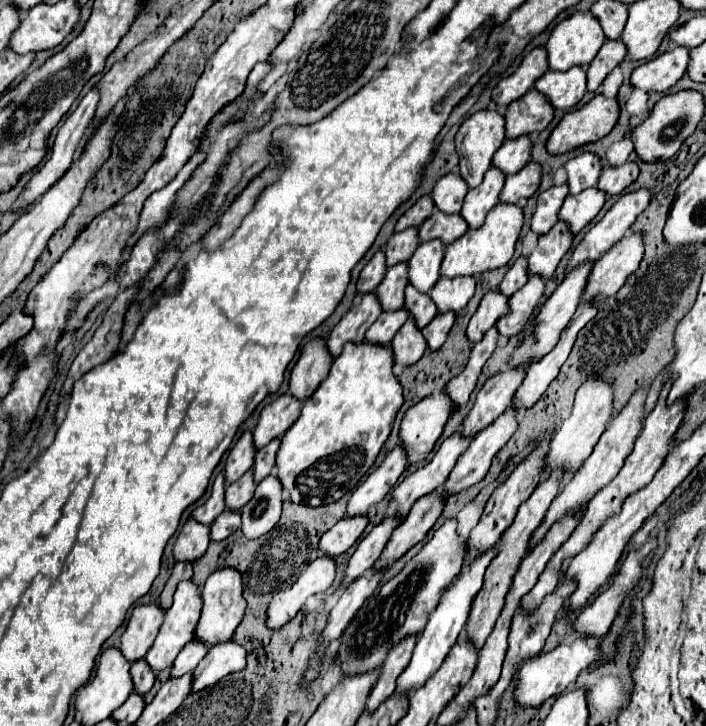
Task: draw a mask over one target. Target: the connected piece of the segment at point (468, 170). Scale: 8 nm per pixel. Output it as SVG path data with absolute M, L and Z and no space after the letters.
M480 110L464 120L456 134L456 152L460 156L460 176L468 188L480 186L502 142L504 118L496 110Z

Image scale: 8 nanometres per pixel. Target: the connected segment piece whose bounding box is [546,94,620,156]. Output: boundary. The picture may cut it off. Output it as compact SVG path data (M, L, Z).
M598 94L588 104L574 112L568 112L560 120L560 124L548 138L546 150L558 156L600 140L614 128L618 114L620 108L616 98L604 98Z

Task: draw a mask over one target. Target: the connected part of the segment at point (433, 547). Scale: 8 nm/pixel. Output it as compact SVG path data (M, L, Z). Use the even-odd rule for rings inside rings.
M456 518L446 520L434 532L430 542L426 542L424 548L412 560L408 560L406 566L360 608L360 614L356 614L356 622L352 622L352 626L348 626L348 630L344 630L342 634L338 664L342 666L344 674L352 676L358 672L380 668L388 650L396 642L400 642L400 638L406 638L408 634L420 634L424 630L428 614L436 608L440 594L460 574L464 558L468 554L468 544L458 536L456 526Z

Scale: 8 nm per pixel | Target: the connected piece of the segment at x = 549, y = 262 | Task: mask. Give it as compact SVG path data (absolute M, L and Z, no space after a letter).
M558 222L548 234L538 236L538 246L528 256L528 276L540 276L548 280L570 246L572 234L568 234L568 228Z

